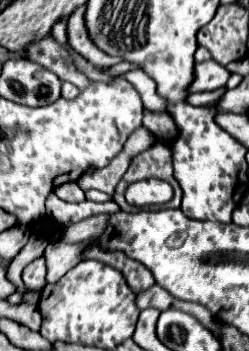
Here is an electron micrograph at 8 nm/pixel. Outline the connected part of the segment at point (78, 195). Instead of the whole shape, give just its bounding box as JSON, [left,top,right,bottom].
[54,182,84,202]

